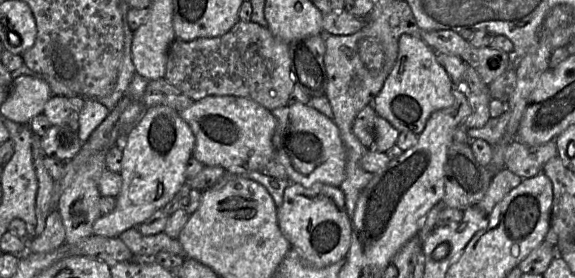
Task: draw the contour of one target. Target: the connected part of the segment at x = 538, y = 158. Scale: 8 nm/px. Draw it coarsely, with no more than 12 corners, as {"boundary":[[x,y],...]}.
{"boundary":[[555,141],[512,142],[505,168],[522,179],[543,171],[558,156]]}

